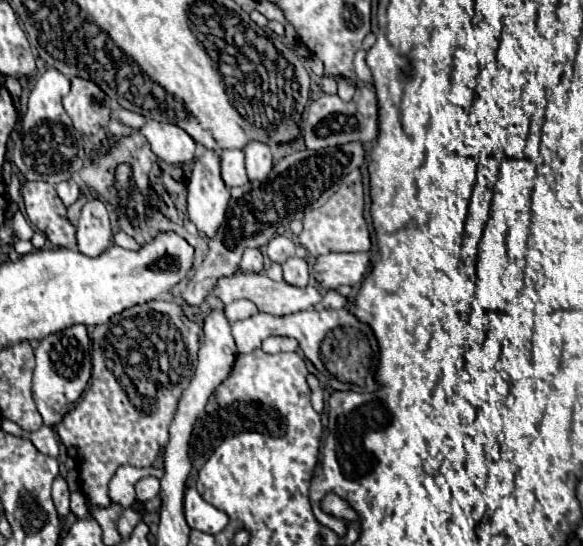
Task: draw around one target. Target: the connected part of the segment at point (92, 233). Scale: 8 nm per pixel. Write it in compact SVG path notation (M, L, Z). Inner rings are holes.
M91 199L81 209L77 221L77 247L87 257L101 255L111 245L111 223L101 199Z

